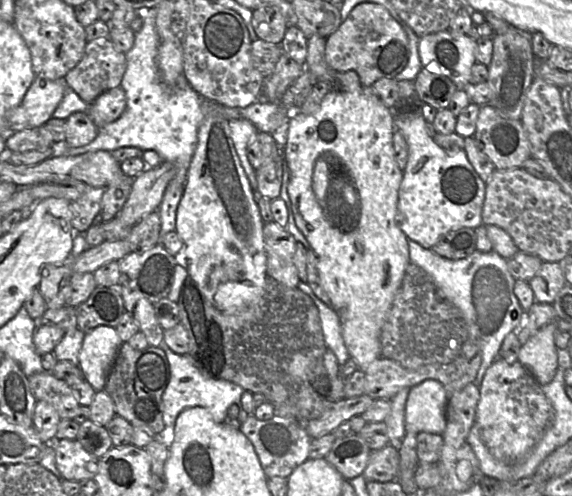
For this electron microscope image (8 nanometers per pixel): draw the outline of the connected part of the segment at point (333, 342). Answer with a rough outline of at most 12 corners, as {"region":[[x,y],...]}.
{"region":[[306,281],[297,287],[318,307],[326,344],[339,365],[351,356],[339,315],[314,294]]}

